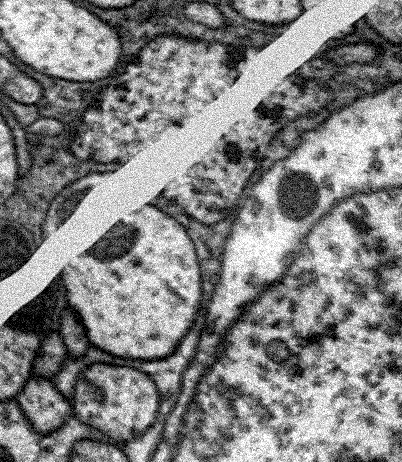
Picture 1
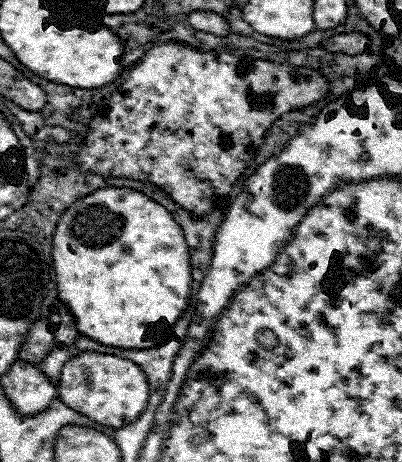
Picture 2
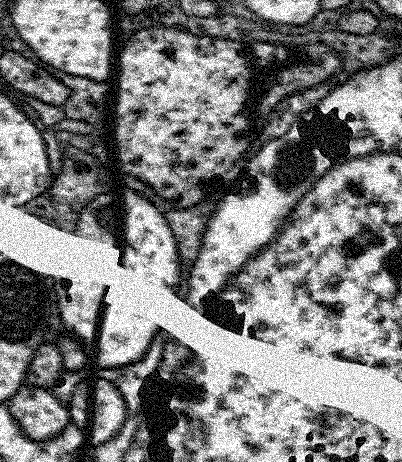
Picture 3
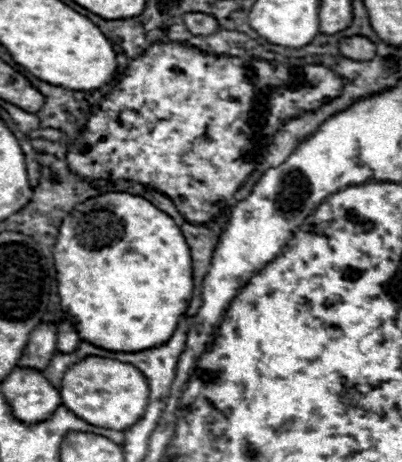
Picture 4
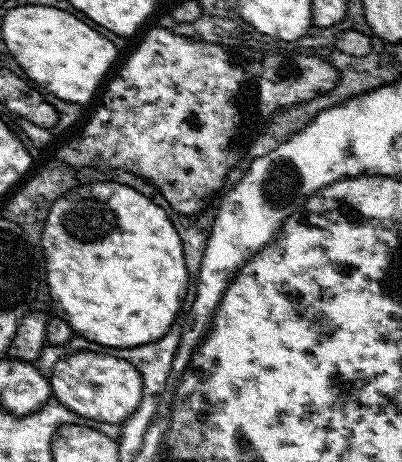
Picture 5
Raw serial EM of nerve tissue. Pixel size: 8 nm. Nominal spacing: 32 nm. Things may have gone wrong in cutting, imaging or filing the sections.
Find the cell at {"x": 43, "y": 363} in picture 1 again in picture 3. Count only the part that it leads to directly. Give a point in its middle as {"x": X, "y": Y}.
{"x": 47, "y": 365}

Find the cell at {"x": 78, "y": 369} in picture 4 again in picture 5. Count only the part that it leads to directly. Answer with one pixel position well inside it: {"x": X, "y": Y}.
{"x": 105, "y": 388}

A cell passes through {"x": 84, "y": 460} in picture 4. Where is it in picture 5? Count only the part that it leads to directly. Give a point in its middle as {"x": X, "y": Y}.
{"x": 84, "y": 455}

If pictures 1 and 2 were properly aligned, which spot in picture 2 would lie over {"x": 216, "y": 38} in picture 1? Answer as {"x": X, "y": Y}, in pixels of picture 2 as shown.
{"x": 225, "y": 48}

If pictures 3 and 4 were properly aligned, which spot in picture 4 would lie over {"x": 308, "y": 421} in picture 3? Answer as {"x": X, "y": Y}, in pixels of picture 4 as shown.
{"x": 329, "y": 402}

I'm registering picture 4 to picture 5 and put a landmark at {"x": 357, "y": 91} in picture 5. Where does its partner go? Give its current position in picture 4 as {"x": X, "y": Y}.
{"x": 364, "y": 98}

